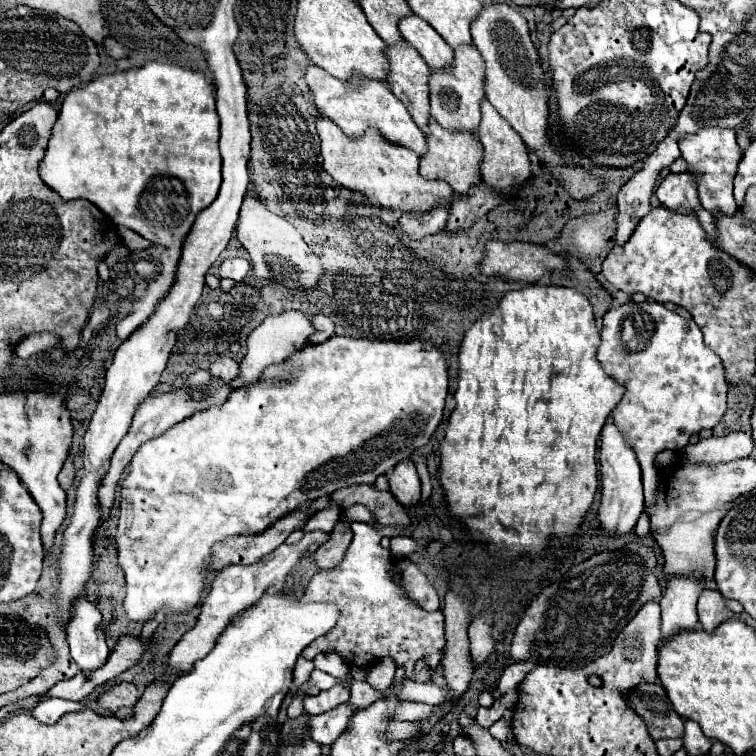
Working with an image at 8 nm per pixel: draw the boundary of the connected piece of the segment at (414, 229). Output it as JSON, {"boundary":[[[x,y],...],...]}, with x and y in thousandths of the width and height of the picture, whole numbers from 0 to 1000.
{"boundary":[[[579,271],[579,276],[571,276],[566,287],[529,287],[526,298],[529,303],[548,319],[556,319],[561,313],[569,313],[579,308],[587,300],[587,290],[593,290],[593,271]]]}

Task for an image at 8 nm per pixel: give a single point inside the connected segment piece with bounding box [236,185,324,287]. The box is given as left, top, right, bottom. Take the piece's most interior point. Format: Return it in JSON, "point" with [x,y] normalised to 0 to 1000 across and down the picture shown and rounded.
{"point":[365,328]}

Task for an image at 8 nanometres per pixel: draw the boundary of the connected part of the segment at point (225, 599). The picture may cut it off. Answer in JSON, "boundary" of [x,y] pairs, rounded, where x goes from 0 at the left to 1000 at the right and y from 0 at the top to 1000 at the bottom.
{"boundary":[[[407,702],[399,716],[394,721],[378,721],[373,718],[365,729],[360,729],[354,737],[347,737],[341,745],[333,747],[302,747],[296,750],[280,769],[280,776],[275,782],[275,787],[267,795],[265,803],[265,813],[259,827],[243,837],[243,843],[230,853],[230,858],[225,861],[225,872],[222,872],[222,885],[217,890],[249,890],[257,885],[257,877],[270,872],[286,853],[286,845],[296,837],[296,832],[304,827],[304,821],[320,811],[323,806],[339,800],[339,795],[344,795],[344,790],[352,784],[354,776],[362,776],[365,782],[370,782],[378,771],[381,758],[397,745],[399,731],[410,724],[410,718],[429,718],[431,705],[426,702]]]}

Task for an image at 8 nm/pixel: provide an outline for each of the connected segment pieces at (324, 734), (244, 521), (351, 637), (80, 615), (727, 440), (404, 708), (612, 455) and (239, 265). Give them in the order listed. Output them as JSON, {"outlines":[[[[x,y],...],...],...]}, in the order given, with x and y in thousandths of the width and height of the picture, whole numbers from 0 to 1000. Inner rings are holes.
{"outlines":[[[[455,930],[439,940],[431,940],[426,946],[415,946],[413,951],[407,951],[410,975],[421,985],[439,985],[458,964],[466,943],[468,943],[468,935],[463,930]]],[[[442,443],[439,448],[431,448],[423,456],[407,456],[407,462],[397,462],[394,467],[386,467],[376,480],[357,483],[349,488],[347,499],[325,512],[307,515],[302,528],[288,538],[278,538],[270,544],[262,544],[251,549],[249,554],[238,557],[228,567],[222,567],[217,575],[190,586],[177,607],[172,610],[172,620],[167,634],[161,636],[159,647],[159,684],[153,697],[153,721],[156,721],[156,745],[161,755],[167,758],[167,795],[164,806],[172,816],[172,821],[196,821],[204,813],[212,816],[228,816],[241,808],[251,808],[270,782],[270,763],[283,761],[280,755],[270,755],[267,747],[278,737],[278,726],[286,716],[294,716],[307,708],[336,708],[352,702],[362,689],[381,681],[392,671],[410,665],[426,655],[437,655],[444,647],[474,642],[474,639],[495,639],[500,628],[516,626],[516,620],[532,610],[540,607],[550,594],[561,591],[571,573],[577,570],[579,560],[585,557],[585,546],[590,538],[593,525],[593,480],[587,478],[585,467],[571,451],[561,448],[545,448],[545,451],[492,451],[492,448],[468,448],[468,446],[450,446]]],[[[463,692],[463,697],[468,713],[450,747],[439,755],[421,755],[399,790],[399,798],[442,798],[450,808],[450,819],[431,840],[413,848],[397,869],[415,872],[421,864],[444,864],[474,882],[487,882],[495,874],[516,869],[524,882],[537,885],[537,898],[566,903],[585,872],[587,813],[585,808],[566,811],[529,787],[521,771],[521,742],[516,729],[503,721],[505,705],[500,700],[484,692]],[[556,872],[563,877],[563,885],[550,890],[548,882]]],[[[114,782],[95,795],[93,819],[87,824],[87,845],[93,851],[95,872],[108,882],[111,890],[122,890],[138,880],[138,872],[146,866],[135,835],[135,813],[116,795]]],[[[968,570],[955,578],[926,581],[923,586],[905,591],[905,602],[913,610],[923,610],[923,612],[950,612],[950,607],[971,610],[971,607],[989,604],[995,594],[997,594],[997,583],[992,573]]],[[[534,927],[524,940],[521,948],[526,954],[561,954],[571,946],[571,933],[561,933],[561,930],[540,930]]],[[[804,560],[796,567],[791,612],[794,612],[794,636],[796,636],[791,692],[794,692],[796,702],[802,702],[799,705],[802,710],[825,710],[839,700],[847,679],[852,676],[849,626],[847,626],[847,615],[844,615],[839,597],[828,589],[825,575],[815,567],[812,560]]],[[[296,343],[288,358],[291,369],[307,369],[307,372],[320,372],[323,364],[331,358],[331,348],[325,343]]]]}

